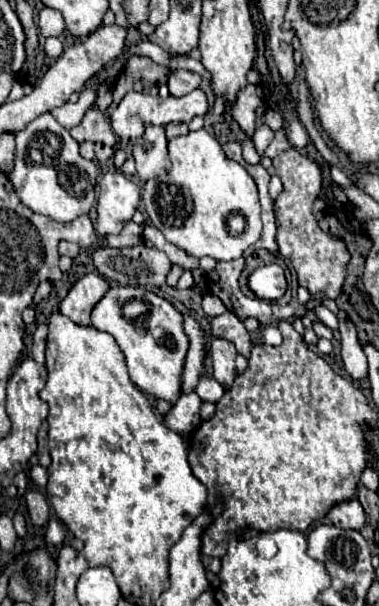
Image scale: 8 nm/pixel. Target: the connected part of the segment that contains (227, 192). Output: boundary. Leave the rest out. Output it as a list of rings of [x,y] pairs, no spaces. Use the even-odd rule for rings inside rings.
[[[204,128],[198,132],[188,132],[188,136],[178,136],[168,142],[170,150],[170,160],[172,168],[164,176],[164,180],[152,178],[144,184],[142,190],[142,200],[146,206],[146,212],[152,220],[152,224],[166,236],[168,242],[176,244],[182,248],[186,254],[194,258],[210,256],[220,262],[236,260],[244,254],[248,246],[252,246],[262,232],[262,222],[260,222],[260,202],[258,202],[258,192],[254,186],[254,180],[250,174],[234,160],[226,158],[222,146],[214,138],[214,134],[206,132]],[[232,216],[242,216],[242,228],[236,228],[236,222],[230,222]]]

